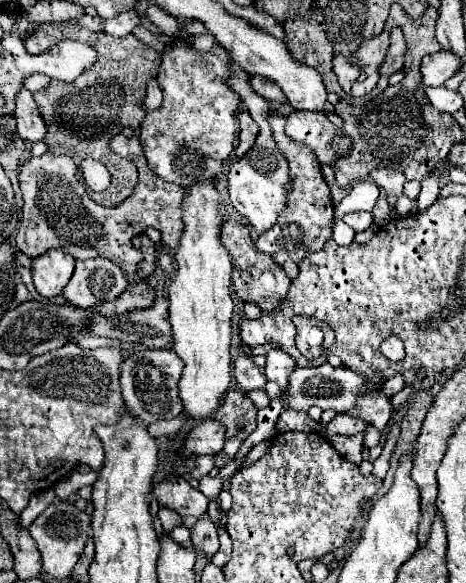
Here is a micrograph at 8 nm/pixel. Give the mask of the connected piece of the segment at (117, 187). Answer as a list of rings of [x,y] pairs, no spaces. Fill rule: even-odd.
[[[89,30],[89,44],[97,50],[97,60],[91,68],[87,68],[77,80],[73,82],[59,82],[51,80],[49,88],[35,94],[37,106],[47,122],[47,136],[45,142],[53,154],[69,154],[77,162],[83,158],[99,160],[111,172],[113,186],[109,186],[101,194],[88,192],[93,200],[105,206],[119,206],[127,200],[137,184],[137,166],[129,160],[121,160],[119,154],[111,152],[107,142],[109,136],[121,132],[125,126],[139,128],[145,118],[143,100],[147,96],[145,88],[147,82],[155,78],[157,68],[161,64],[161,56],[137,40],[133,34],[115,38],[107,32],[93,32]]]

